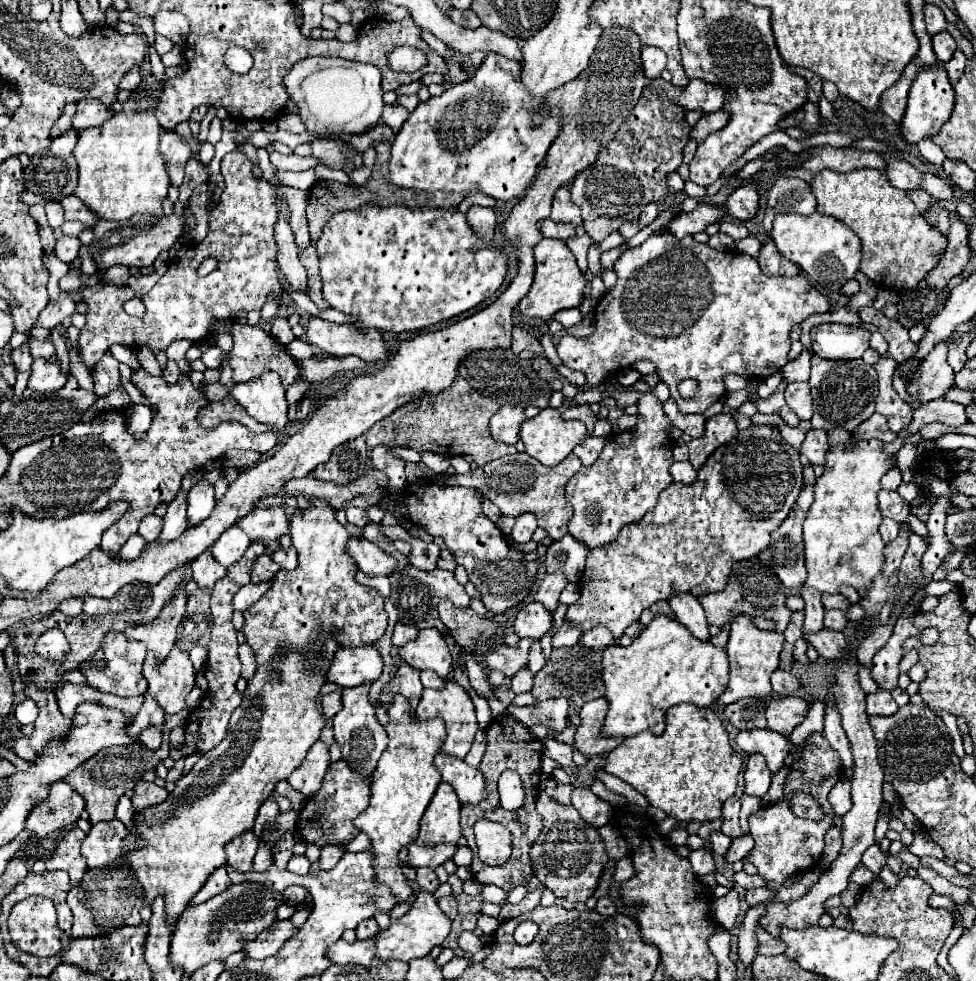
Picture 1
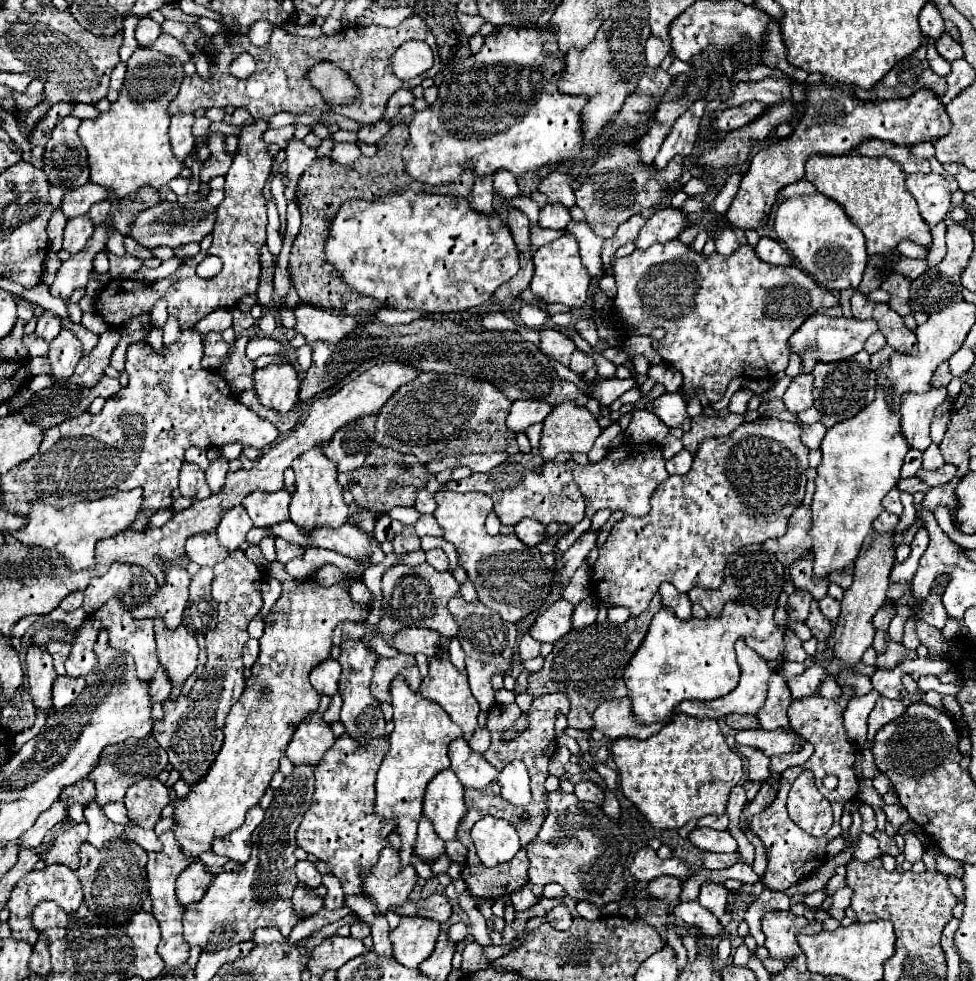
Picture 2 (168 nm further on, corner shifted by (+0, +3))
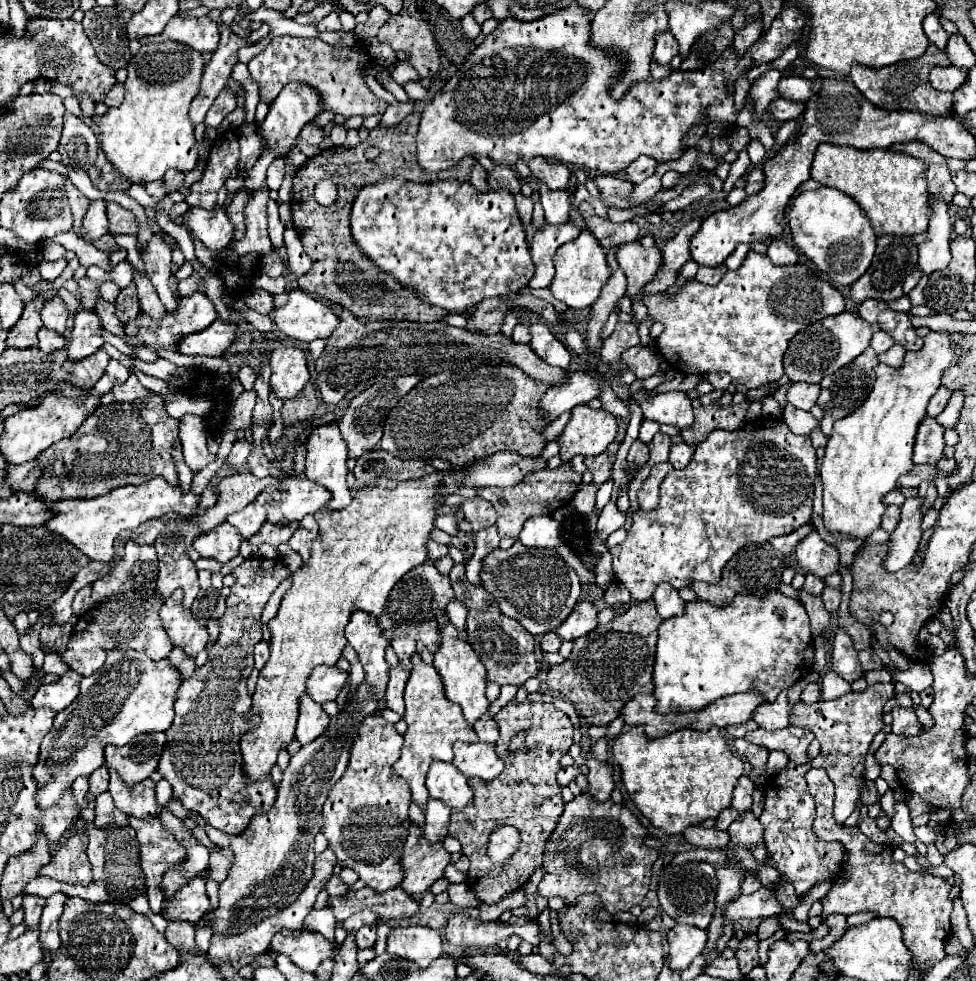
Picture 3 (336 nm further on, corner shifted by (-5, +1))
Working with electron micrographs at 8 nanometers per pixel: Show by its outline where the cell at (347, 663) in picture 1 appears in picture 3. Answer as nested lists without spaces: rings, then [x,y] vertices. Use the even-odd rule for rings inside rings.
[[[318,666],[312,670],[312,674],[308,678],[306,694],[318,704],[336,700],[346,678],[348,678],[348,674],[336,666]]]

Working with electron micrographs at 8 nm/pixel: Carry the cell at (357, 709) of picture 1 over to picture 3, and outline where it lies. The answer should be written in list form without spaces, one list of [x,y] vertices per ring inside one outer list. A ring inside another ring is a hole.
[[[356,610],[350,616],[350,622],[346,626],[346,638],[358,652],[358,658],[366,672],[366,680],[380,698],[380,710],[384,710],[384,690],[390,672],[390,666],[384,660],[384,650],[390,646],[390,640],[382,636],[378,618],[362,610]]]

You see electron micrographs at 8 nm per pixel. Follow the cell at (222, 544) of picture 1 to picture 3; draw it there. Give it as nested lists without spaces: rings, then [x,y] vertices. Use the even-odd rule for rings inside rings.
[[[252,502],[248,504],[244,510],[236,512],[236,514],[230,514],[228,516],[228,522],[238,528],[238,532],[242,534],[242,538],[250,538],[254,536],[262,524],[266,522],[266,510],[258,504],[258,502]]]

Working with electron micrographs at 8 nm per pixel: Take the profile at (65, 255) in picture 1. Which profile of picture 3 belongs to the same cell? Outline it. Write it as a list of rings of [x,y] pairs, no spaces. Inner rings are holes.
[[[94,200],[84,216],[84,240],[92,242],[108,234],[108,218],[106,218],[106,202]]]

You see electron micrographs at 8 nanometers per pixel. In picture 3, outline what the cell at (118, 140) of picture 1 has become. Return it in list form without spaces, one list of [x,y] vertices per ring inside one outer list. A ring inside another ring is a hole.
[[[166,40],[142,46],[126,70],[128,78],[124,82],[126,94],[122,104],[110,108],[104,116],[94,116],[108,160],[132,182],[140,178],[144,182],[160,180],[170,168],[190,172],[198,162],[198,150],[188,110],[200,90],[204,70],[202,54],[182,42]]]

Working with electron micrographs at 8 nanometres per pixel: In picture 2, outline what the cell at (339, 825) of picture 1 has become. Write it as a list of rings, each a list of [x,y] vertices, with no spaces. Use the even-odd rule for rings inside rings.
[[[347,734],[335,740],[331,752],[315,768],[315,794],[309,810],[303,816],[303,822],[297,828],[297,846],[315,858],[323,860],[331,872],[341,880],[341,886],[347,896],[347,906],[353,912],[363,916],[363,922],[371,926],[373,946],[371,950],[379,956],[393,958],[393,946],[389,942],[389,924],[385,916],[373,916],[371,900],[359,896],[359,868],[371,868],[379,858],[379,852],[385,846],[385,838],[391,834],[391,824],[379,820],[373,812],[375,802],[375,776],[381,766],[383,756],[387,754],[387,738],[371,742],[367,748],[351,742]]]

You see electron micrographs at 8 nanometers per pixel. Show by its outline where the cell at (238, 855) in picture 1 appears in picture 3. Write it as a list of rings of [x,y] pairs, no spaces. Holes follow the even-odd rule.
[[[284,558],[244,560],[232,574],[236,576],[236,584],[232,586],[232,592],[226,598],[226,614],[220,618],[218,642],[210,648],[206,664],[196,668],[194,674],[186,678],[184,686],[180,688],[180,698],[174,704],[176,716],[166,732],[164,752],[160,756],[156,770],[162,774],[162,778],[166,778],[172,784],[174,798],[182,802],[184,808],[198,812],[210,826],[222,832],[240,834],[240,830],[248,826],[250,818],[256,812],[268,810],[268,806],[272,806],[272,802],[276,800],[276,786],[270,776],[264,776],[262,780],[256,782],[248,782],[248,778],[244,778],[240,736],[260,724],[260,716],[252,714],[252,696],[246,688],[246,680],[254,668],[254,658],[252,658],[254,646],[262,640],[262,622],[260,622],[262,610],[268,598],[272,596],[272,592],[280,586],[280,582],[290,576],[290,570]]]

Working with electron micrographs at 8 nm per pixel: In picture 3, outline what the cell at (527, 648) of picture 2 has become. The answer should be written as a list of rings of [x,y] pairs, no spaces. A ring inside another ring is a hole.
[[[548,632],[542,636],[542,642],[540,642],[542,652],[558,652],[560,646],[562,646],[562,638],[558,638],[556,632]]]

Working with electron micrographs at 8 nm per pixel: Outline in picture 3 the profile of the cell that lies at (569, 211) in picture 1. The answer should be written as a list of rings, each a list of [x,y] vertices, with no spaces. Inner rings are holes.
[[[532,158],[528,162],[532,174],[542,180],[548,188],[552,190],[562,190],[568,186],[568,178],[570,178],[570,168],[562,162],[556,160],[544,160],[544,158]]]

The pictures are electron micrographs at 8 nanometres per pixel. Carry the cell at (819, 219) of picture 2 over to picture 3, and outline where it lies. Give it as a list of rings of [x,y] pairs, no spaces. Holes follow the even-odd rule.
[[[836,188],[802,192],[790,206],[790,228],[796,246],[828,276],[836,286],[854,284],[870,266],[876,250],[876,232],[860,204]]]

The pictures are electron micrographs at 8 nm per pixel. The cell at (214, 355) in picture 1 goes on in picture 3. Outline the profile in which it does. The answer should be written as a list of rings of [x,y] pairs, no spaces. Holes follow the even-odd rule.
[[[216,318],[208,330],[188,334],[180,338],[178,352],[180,354],[198,354],[198,356],[222,356],[224,350],[232,344],[236,332],[232,322],[224,322],[222,318]]]

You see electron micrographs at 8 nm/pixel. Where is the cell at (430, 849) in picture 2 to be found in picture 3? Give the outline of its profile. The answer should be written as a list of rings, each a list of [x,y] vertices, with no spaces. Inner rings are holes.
[[[428,798],[424,824],[424,834],[428,842],[442,842],[448,836],[448,824],[450,824],[450,808],[444,806],[444,802],[440,800]]]

